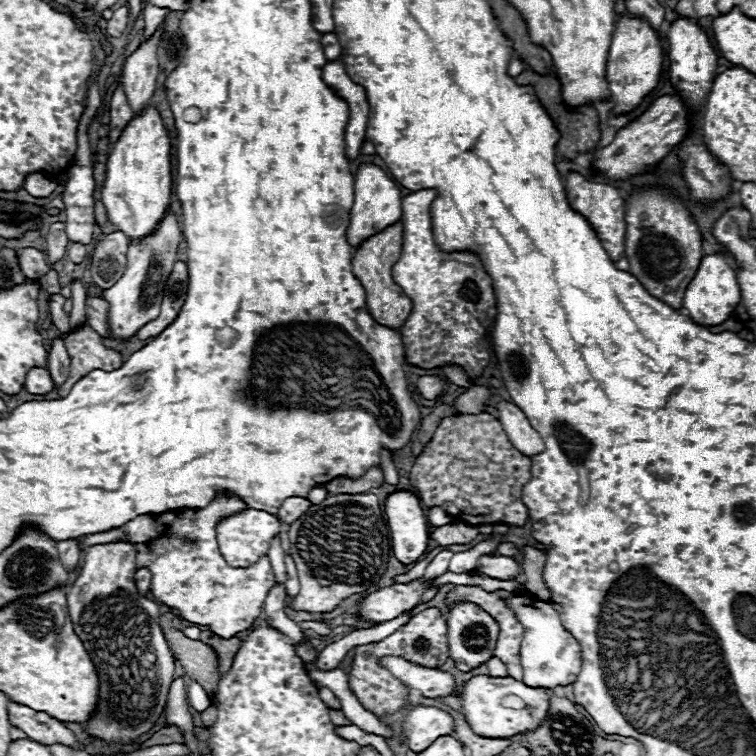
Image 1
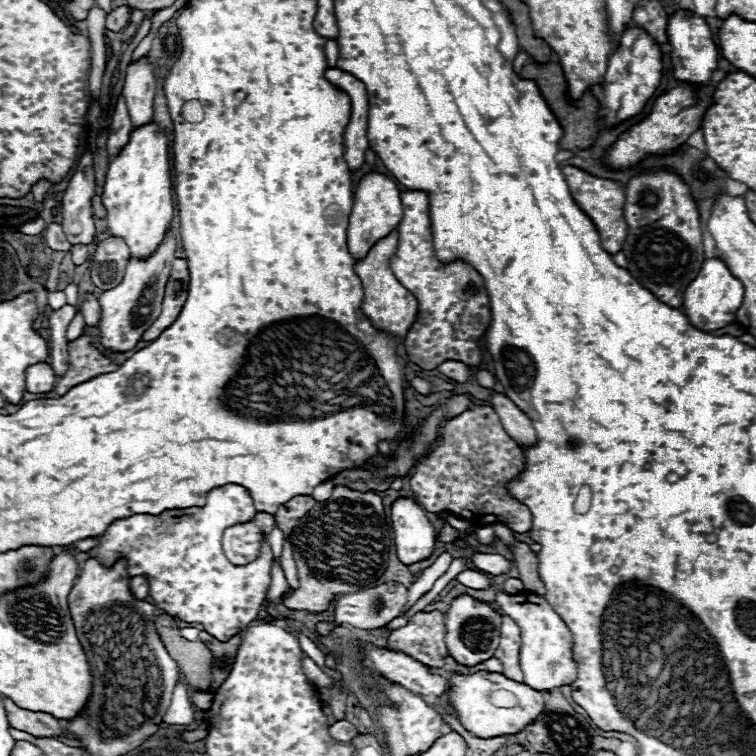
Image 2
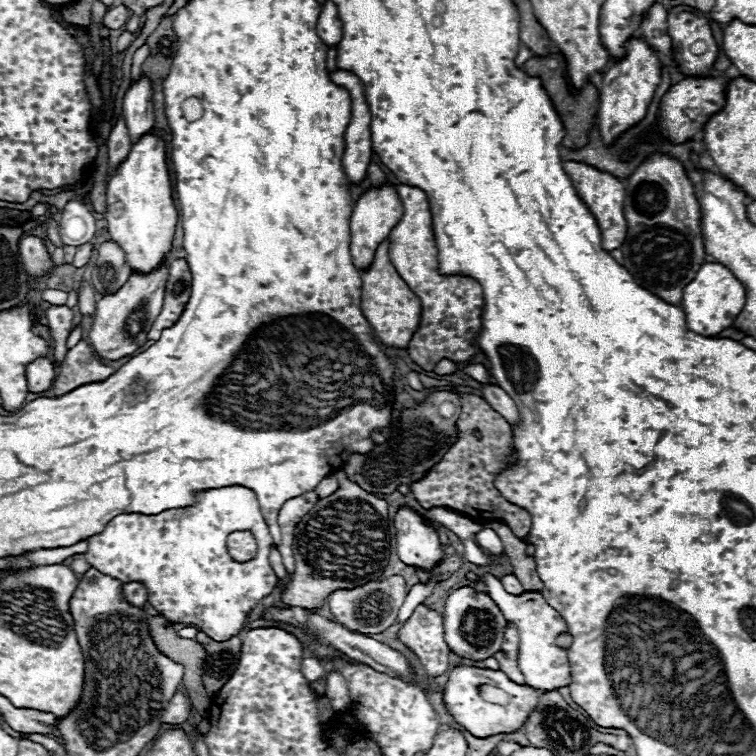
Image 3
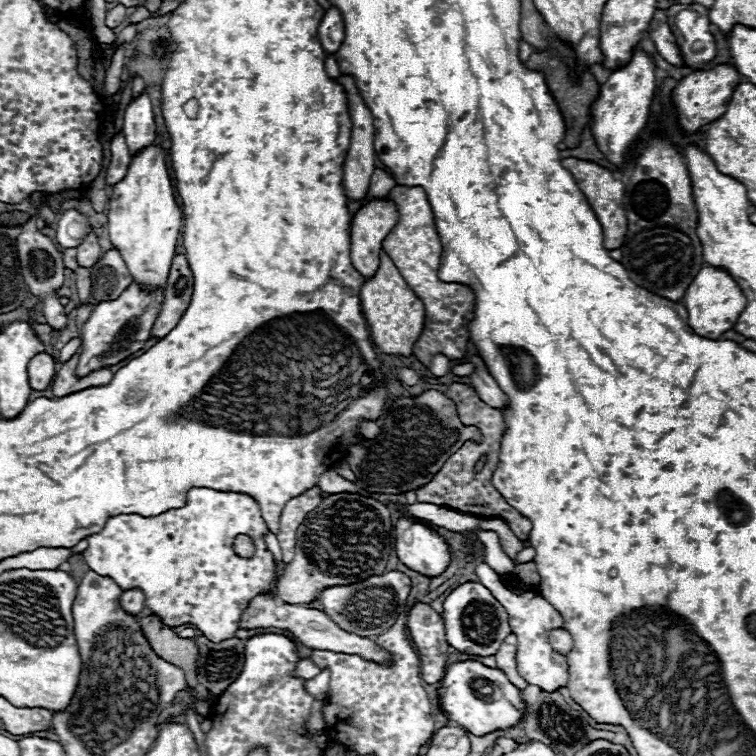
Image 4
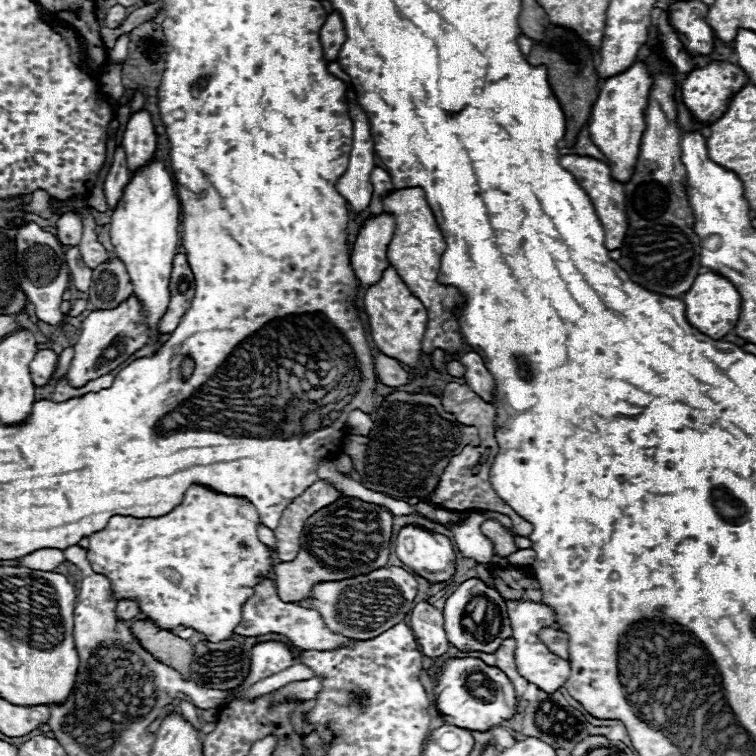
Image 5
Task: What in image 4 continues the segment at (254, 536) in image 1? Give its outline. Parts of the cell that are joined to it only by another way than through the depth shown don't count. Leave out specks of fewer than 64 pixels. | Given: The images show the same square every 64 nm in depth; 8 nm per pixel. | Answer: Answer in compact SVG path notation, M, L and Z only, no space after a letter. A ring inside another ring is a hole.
M240 534L240 536L236 536L236 540L234 540L234 550L236 550L238 556L248 558L248 556L254 554L254 544L252 544L252 540L250 540L248 536Z

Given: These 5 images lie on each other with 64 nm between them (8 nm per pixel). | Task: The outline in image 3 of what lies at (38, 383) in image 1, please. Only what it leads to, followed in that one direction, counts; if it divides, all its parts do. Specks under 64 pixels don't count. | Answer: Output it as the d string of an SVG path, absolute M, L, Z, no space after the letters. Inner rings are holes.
M36 358L26 366L26 380L30 392L44 392L50 390L56 378L56 366L50 358Z

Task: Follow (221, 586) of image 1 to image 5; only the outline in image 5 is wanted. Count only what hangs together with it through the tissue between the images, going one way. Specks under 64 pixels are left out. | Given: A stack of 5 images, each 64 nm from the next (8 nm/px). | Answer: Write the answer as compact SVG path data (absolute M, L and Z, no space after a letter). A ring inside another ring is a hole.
M190 486L174 510L156 518L132 518L132 516L114 516L102 532L90 534L88 546L88 562L96 574L108 576L112 582L112 592L116 600L138 600L140 612L154 620L160 628L172 630L176 626L192 628L206 636L208 642L228 640L232 630L238 626L242 616L244 602L254 594L254 586L260 578L270 576L272 570L272 550L258 540L256 524L260 524L256 508L246 498L216 494L202 486ZM174 568L182 576L180 586L172 586L166 596L158 594L160 610L156 602L152 604L152 590L156 586L156 578L162 578L160 570Z

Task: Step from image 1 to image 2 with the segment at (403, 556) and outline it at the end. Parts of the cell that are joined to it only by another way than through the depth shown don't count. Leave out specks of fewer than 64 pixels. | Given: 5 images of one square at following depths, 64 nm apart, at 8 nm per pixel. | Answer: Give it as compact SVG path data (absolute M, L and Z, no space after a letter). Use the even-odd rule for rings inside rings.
M400 498L392 504L392 528L396 554L402 564L416 564L432 556L436 530L414 500Z

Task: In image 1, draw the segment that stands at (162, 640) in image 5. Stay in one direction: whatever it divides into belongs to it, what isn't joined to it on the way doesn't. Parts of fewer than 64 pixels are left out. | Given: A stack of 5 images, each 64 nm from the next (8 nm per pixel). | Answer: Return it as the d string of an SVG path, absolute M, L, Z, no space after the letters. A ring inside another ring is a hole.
M172 612L160 616L160 628L162 634L166 636L166 642L170 644L172 654L182 664L184 674L190 680L196 680L208 692L208 696L214 698L220 680L216 652L208 644L202 644L200 640L186 638L182 634L180 618Z

